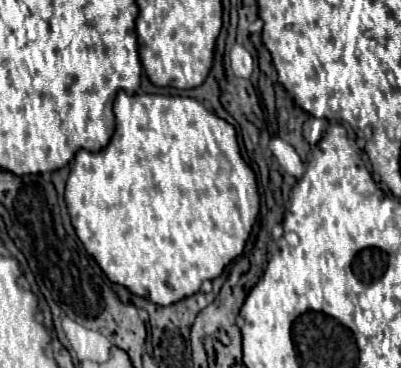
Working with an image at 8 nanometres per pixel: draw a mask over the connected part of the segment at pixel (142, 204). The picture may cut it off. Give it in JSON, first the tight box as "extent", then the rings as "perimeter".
{"extent":[64,91,260,305],"perimeter":[[[118,91],[118,97],[114,101],[114,115],[116,115],[116,131],[114,131],[110,143],[102,151],[96,151],[96,153],[90,153],[86,149],[80,149],[76,153],[70,177],[66,181],[64,199],[68,205],[76,235],[84,243],[86,251],[90,251],[90,255],[94,255],[94,259],[98,261],[102,271],[108,275],[108,279],[112,283],[120,283],[120,285],[128,287],[132,293],[146,297],[156,305],[170,305],[178,299],[194,295],[200,289],[202,281],[218,277],[228,263],[243,254],[246,240],[257,221],[260,209],[256,175],[254,175],[254,169],[241,157],[236,129],[192,97],[150,95],[150,93],[128,95],[124,91]]]}

